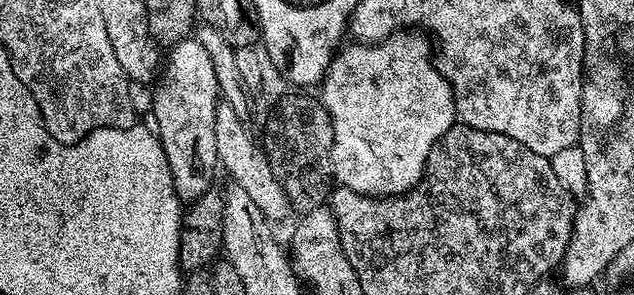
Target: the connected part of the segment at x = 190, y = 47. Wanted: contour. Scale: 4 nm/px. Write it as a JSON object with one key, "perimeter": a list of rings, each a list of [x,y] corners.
{"perimeter":[[[190,37],[175,43],[170,48],[169,61],[165,63],[158,83],[154,88],[154,107],[152,118],[157,121],[157,139],[165,151],[166,161],[169,163],[174,179],[175,193],[180,200],[191,203],[212,188],[212,179],[217,173],[218,157],[216,155],[216,139],[214,136],[214,124],[216,123],[216,107],[219,104],[220,92],[213,61],[205,47]]]}

